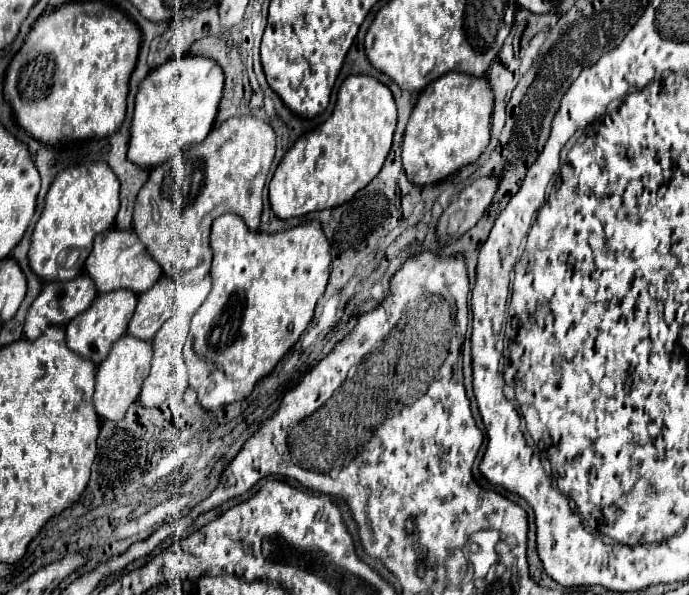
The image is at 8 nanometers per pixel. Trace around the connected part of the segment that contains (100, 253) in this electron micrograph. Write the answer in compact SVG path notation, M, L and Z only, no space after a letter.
M110 229L106 235L98 235L94 239L92 253L86 259L86 273L90 275L90 279L94 279L98 293L108 293L114 289L130 289L136 295L140 295L160 279L162 269L148 255L146 247L142 245L142 241L134 231Z

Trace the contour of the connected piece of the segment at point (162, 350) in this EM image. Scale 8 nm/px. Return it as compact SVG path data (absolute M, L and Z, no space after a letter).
M174 315L156 333L156 337L152 341L152 345L154 345L152 371L144 379L144 385L142 385L142 391L140 391L140 397L138 397L138 401L144 407L158 407L172 391L176 391L176 389L184 391L188 387L186 365L182 361L182 347L184 347L184 341L188 337L188 329L190 329L190 317L188 315Z

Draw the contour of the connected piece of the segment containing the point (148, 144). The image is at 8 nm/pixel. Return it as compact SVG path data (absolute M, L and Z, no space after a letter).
M178 57L152 69L140 83L130 127L128 159L144 169L170 161L174 155L198 145L212 131L222 97L224 73L208 57Z

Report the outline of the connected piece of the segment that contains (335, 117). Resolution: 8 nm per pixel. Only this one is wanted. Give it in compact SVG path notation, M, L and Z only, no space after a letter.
M350 75L338 93L338 101L330 119L320 125L316 131L302 135L290 151L284 155L276 173L270 181L270 205L278 219L292 219L312 211L332 209L350 201L360 189L364 189L382 169L396 129L396 105L390 95L390 89L374 77Z

